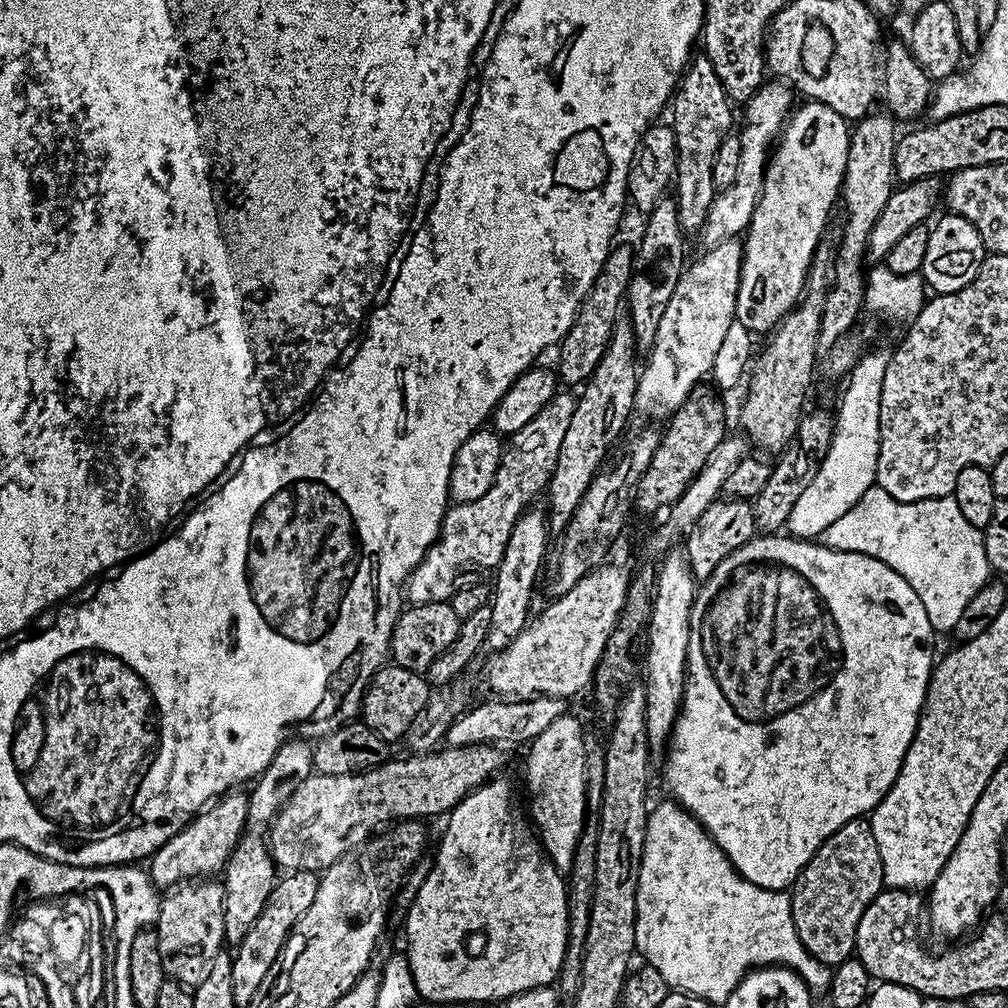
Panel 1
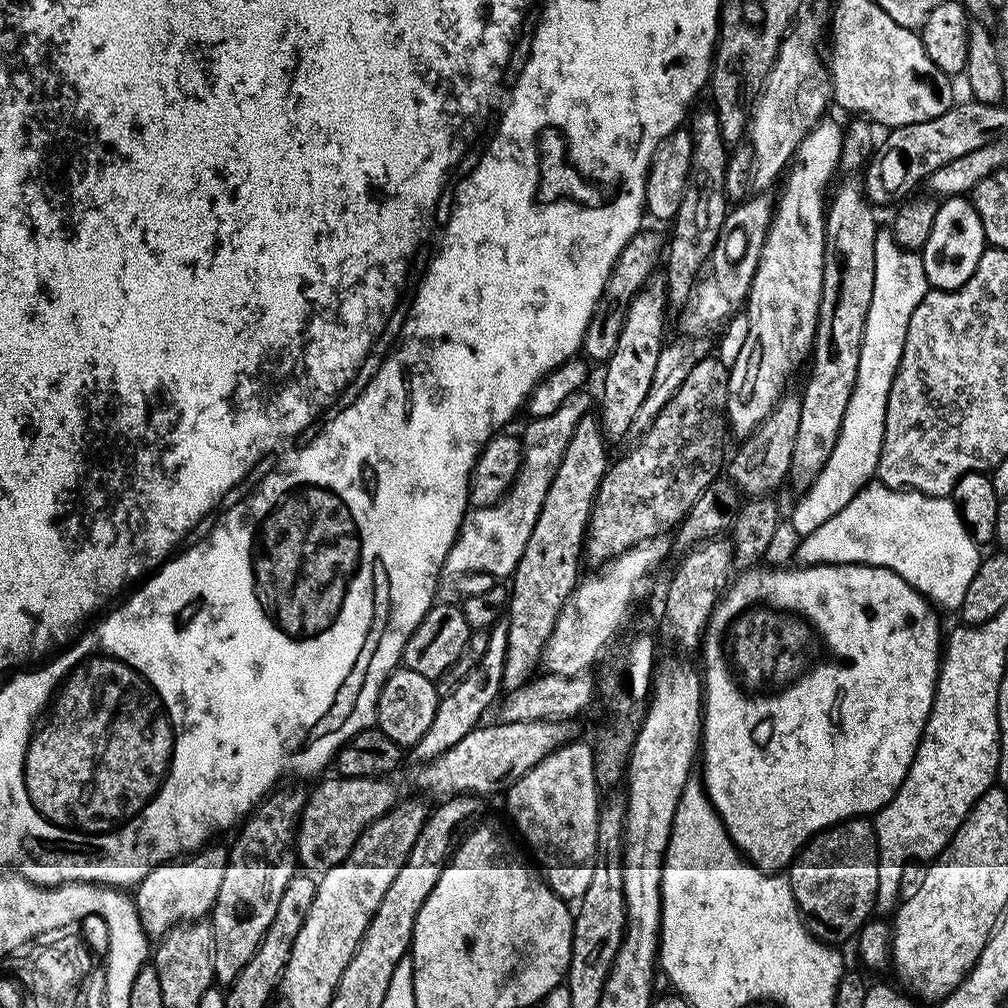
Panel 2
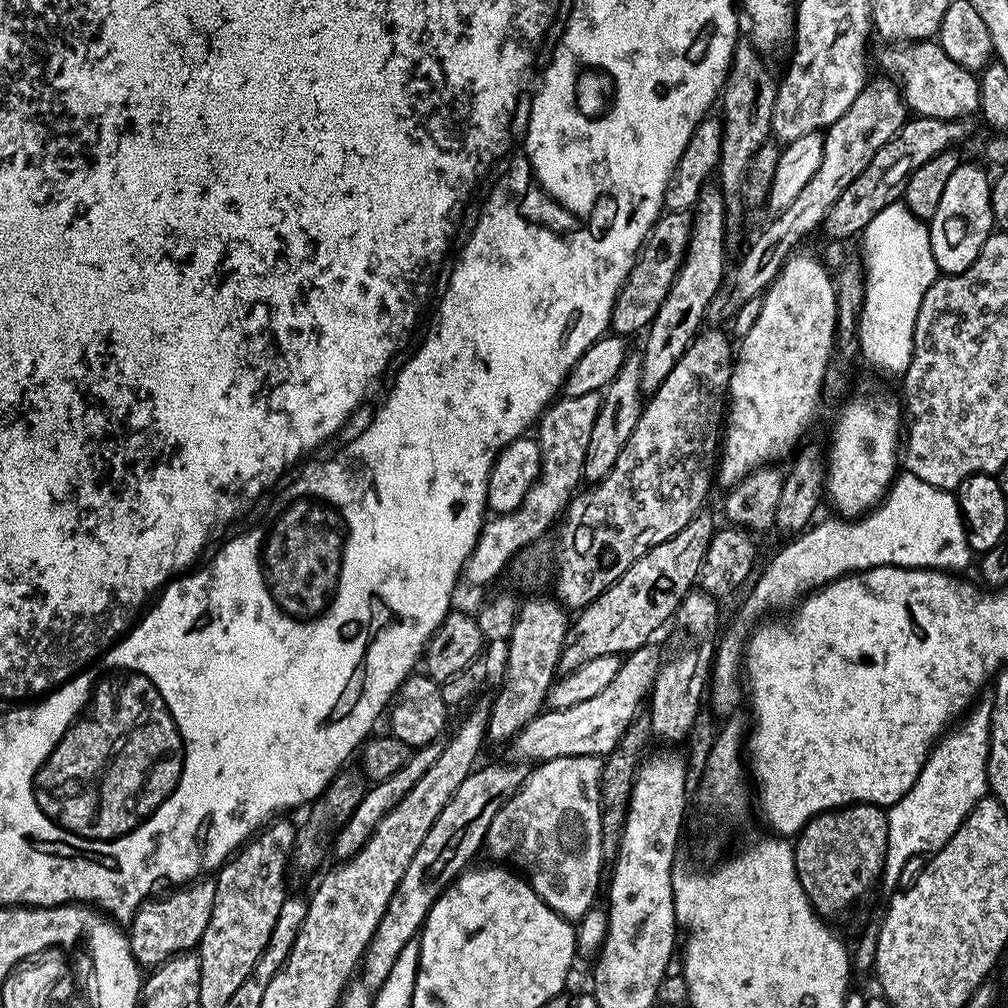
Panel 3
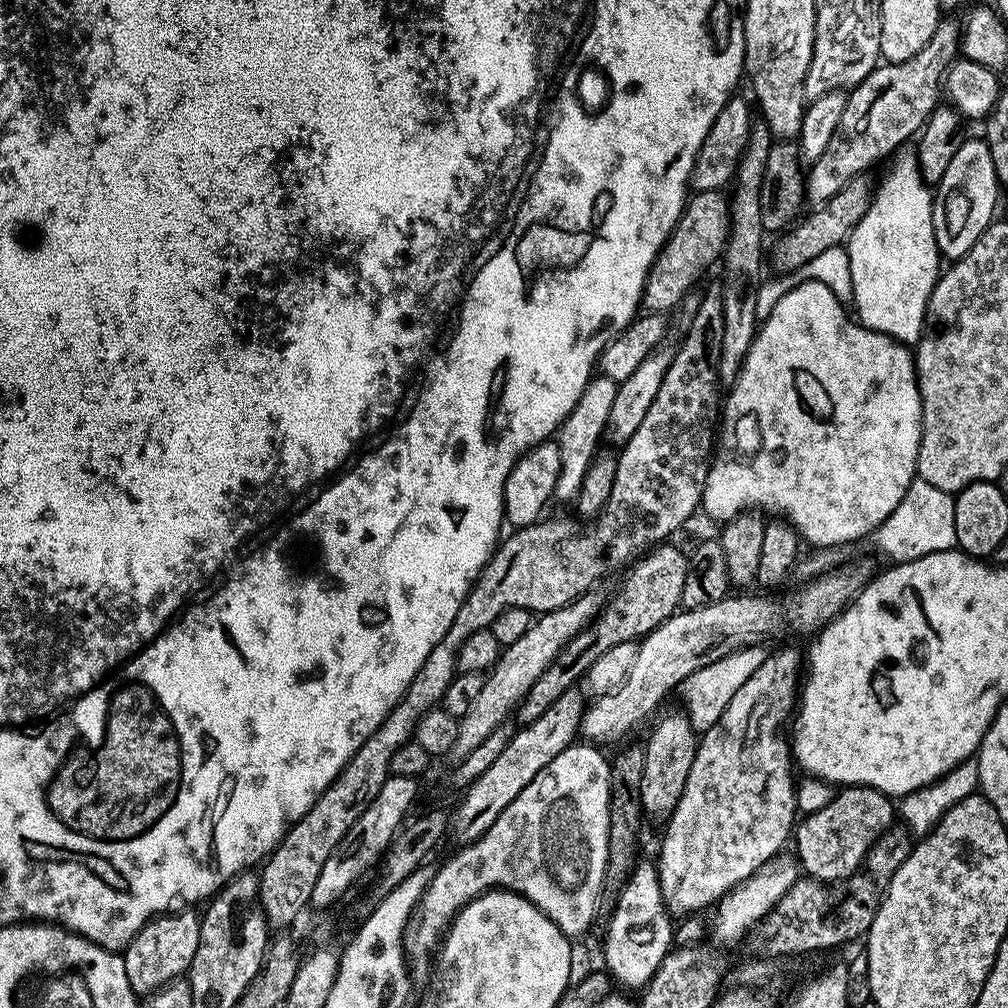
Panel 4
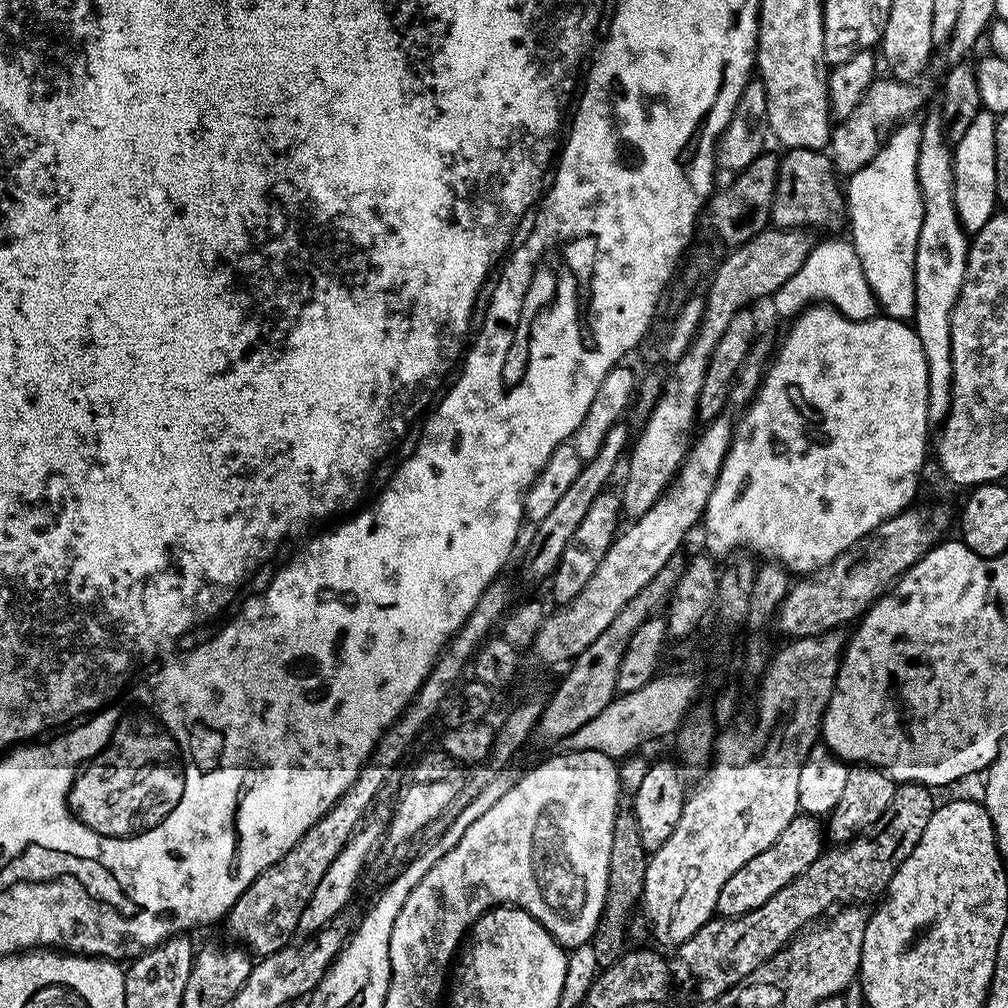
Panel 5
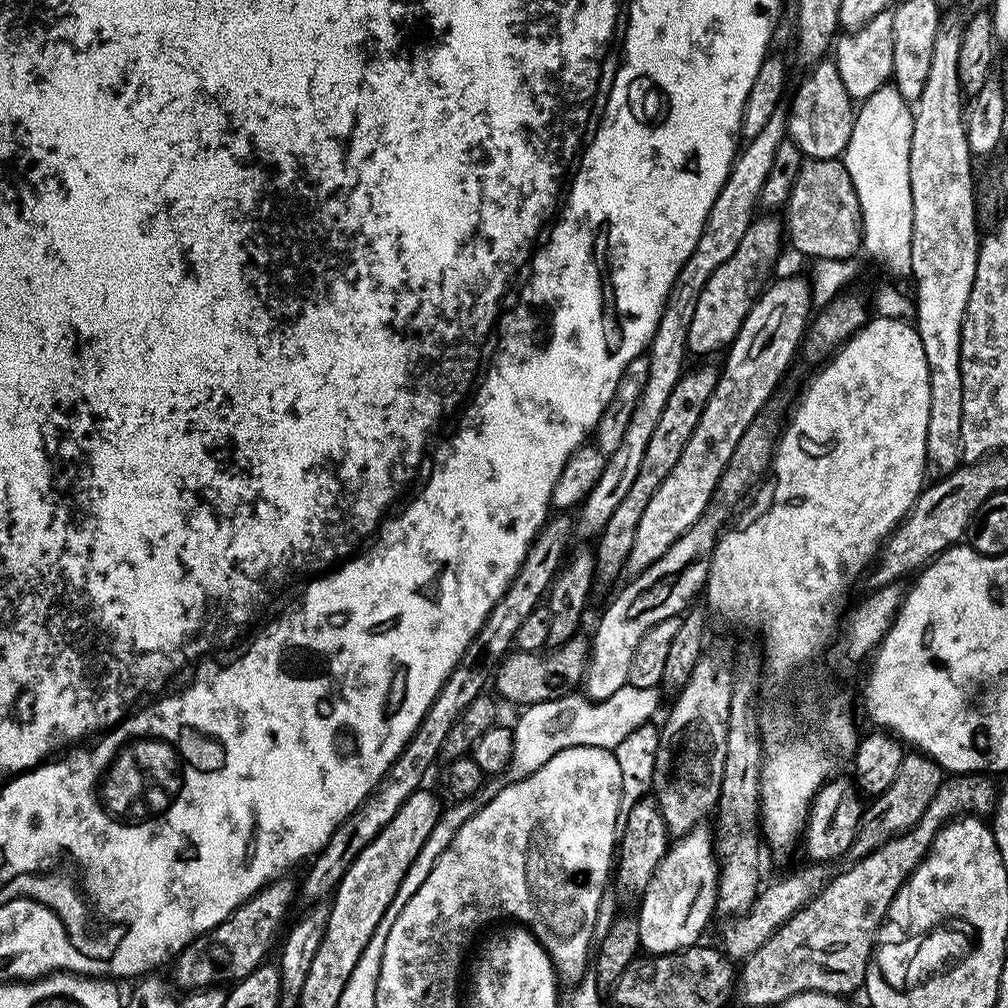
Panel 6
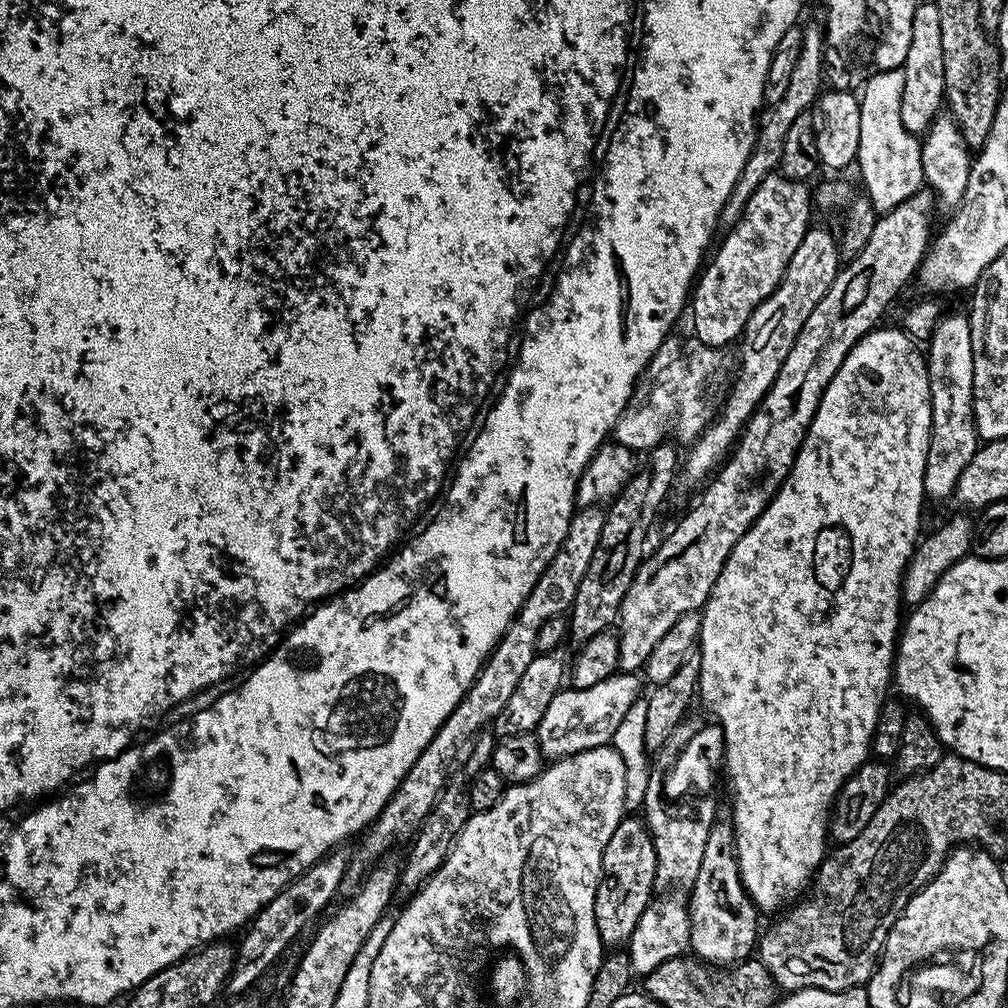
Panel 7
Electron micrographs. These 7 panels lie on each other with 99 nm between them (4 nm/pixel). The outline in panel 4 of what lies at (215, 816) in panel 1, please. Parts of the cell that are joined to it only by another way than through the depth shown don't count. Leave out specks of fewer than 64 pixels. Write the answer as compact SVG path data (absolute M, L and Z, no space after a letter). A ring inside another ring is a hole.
M176 910L171 914L157 916L146 926L142 926L140 933L124 949L122 955L126 966L126 978L130 978L130 986L137 997L151 996L153 992L167 986L170 981L181 979L187 973L188 968L194 962L194 953L198 951L198 938L200 937L200 916L192 912L195 911Z

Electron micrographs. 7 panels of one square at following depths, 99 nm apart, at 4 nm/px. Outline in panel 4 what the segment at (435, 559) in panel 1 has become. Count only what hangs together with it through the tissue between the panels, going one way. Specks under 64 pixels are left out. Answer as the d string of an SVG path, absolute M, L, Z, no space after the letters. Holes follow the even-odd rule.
M603 374L593 375L588 381L586 390L582 390L582 398L570 410L570 414L560 423L560 427L554 437L558 446L558 454L562 454L562 470L556 483L555 499L575 501L576 492L582 486L582 478L586 478L586 470L596 457L598 449L604 440L604 427L610 418L610 410L614 407L614 394L617 381Z

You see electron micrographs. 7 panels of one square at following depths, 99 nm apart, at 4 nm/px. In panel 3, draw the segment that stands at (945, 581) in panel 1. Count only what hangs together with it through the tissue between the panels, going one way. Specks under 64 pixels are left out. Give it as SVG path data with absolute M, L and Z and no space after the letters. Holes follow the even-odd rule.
M904 472L893 480L888 495L870 512L859 518L835 518L813 523L803 532L793 535L789 544L784 544L768 560L764 569L759 569L754 583L747 589L748 597L740 604L736 617L728 629L722 632L722 639L717 643L716 655L710 673L711 711L717 717L728 718L742 700L742 661L744 650L753 635L754 629L765 619L764 612L780 614L783 608L791 609L801 598L813 593L826 584L854 572L865 572L867 568L935 568L949 574L959 573L959 568L974 560L972 547L968 544L968 530L964 527L964 517L960 514L960 504L949 489L935 488L922 478Z

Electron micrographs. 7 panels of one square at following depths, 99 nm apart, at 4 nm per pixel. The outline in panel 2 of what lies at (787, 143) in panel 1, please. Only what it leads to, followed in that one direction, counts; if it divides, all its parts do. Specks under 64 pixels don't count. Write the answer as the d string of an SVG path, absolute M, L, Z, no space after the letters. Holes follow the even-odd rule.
M825 118L808 131L798 146L796 155L783 177L784 189L780 200L775 201L772 225L762 246L760 264L749 288L746 313L749 333L739 351L737 361L728 373L728 426L733 437L747 438L763 422L772 407L785 395L784 383L800 363L809 359L812 345L816 343L816 323L822 298L824 277L824 222L826 219L826 194L832 175L837 175L842 154L845 129L839 128L831 118Z

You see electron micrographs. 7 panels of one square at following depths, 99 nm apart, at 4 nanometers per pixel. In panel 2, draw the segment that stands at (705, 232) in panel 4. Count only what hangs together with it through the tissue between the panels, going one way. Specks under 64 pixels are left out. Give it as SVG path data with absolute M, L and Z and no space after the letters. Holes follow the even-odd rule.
M647 230L636 232L634 238L630 238L630 242L622 246L622 254L618 254L618 262L614 262L612 273L604 287L604 295L600 297L594 314L586 326L582 352L589 361L607 362L610 354L614 354L614 346L618 346L618 334L622 330L628 304L638 294L640 287L659 269L656 267L659 264L661 267L665 252L665 237L663 235L660 237L656 232L647 232Z

